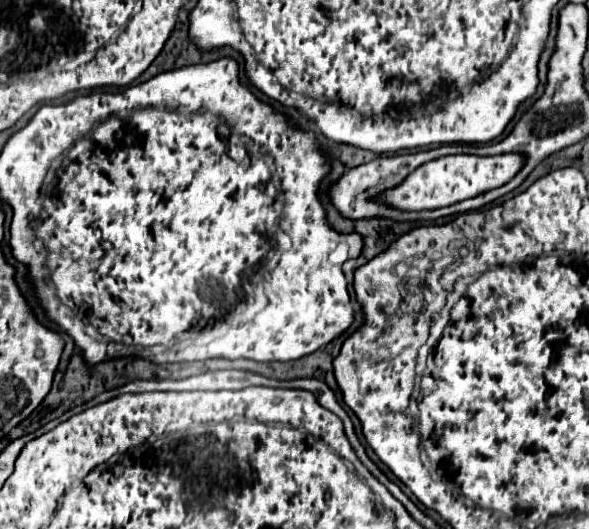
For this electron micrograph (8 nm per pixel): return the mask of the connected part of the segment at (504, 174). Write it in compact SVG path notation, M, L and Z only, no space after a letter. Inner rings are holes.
M506 153L496 157L478 157L478 155L448 155L434 159L422 167L418 167L414 173L406 177L398 189L390 189L382 195L382 201L386 205L406 209L406 211L422 211L422 209L438 209L446 205L454 205L458 201L476 197L480 193L486 193L490 189L496 189L504 183L508 183L524 165L524 157L518 153Z

